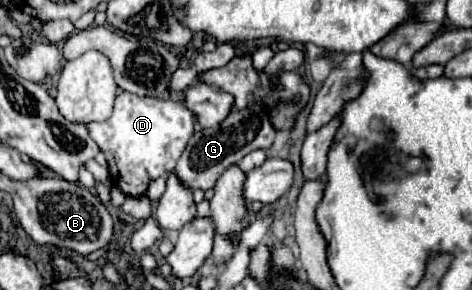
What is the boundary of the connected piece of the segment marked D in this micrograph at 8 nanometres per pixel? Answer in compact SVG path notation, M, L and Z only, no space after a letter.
M122 91L116 97L114 111L106 121L92 121L86 125L90 137L106 155L110 177L118 189L128 197L142 197L148 183L172 173L180 159L180 137L194 135L194 113L184 105L184 97L150 99Z

